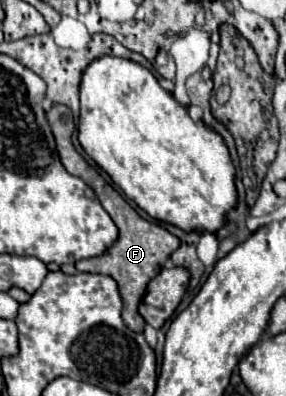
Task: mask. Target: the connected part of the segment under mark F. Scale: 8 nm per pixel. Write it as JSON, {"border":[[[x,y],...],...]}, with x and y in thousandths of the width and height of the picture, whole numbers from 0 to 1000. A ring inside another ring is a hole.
{"border":[[[185,265],[178,280],[164,285],[164,301],[171,301],[171,316],[185,326],[185,341],[192,341],[192,356],[199,356],[199,381],[206,381],[206,396],[213,396],[213,412],[227,417],[227,427],[248,437],[248,442],[269,442],[283,447],[325,482],[332,492],[346,497],[360,528],[388,543],[388,553],[402,558],[402,568],[416,573],[416,604],[409,614],[395,614],[367,644],[346,644],[346,649],[325,649],[325,654],[290,654],[290,659],[269,659],[262,674],[276,684],[297,684],[297,689],[360,689],[360,694],[381,694],[409,710],[416,720],[416,740],[423,740],[423,755],[430,755],[430,811],[437,821],[472,836],[472,841],[493,841],[500,826],[507,826],[507,811],[500,801],[486,795],[479,785],[479,770],[493,760],[493,750],[507,745],[507,730],[514,730],[514,715],[563,684],[570,664],[591,654],[591,644],[619,629],[626,619],[626,604],[612,593],[598,593],[584,578],[570,578],[563,568],[549,563],[528,563],[500,548],[486,548],[486,538],[395,477],[367,462],[367,452],[262,381],[255,361],[248,361],[248,341],[255,341],[255,326],[262,326],[262,311],[255,311],[255,285],[241,270],[227,265]]]}

